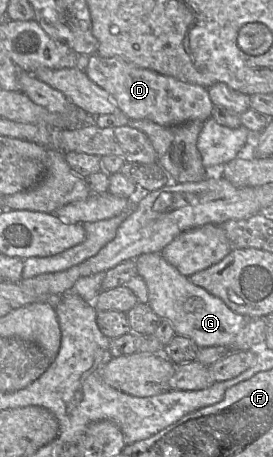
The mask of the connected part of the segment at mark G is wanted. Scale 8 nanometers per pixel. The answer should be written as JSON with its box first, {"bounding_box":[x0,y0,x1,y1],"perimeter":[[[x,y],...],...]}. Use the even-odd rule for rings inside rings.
{"bounding_box":[135,253,248,348],"perimeter":[[[160,253],[139,255],[135,263],[148,289],[147,304],[159,318],[171,323],[176,335],[190,338],[199,348],[229,346],[244,327],[248,317],[233,312],[221,299],[194,285]]]}

